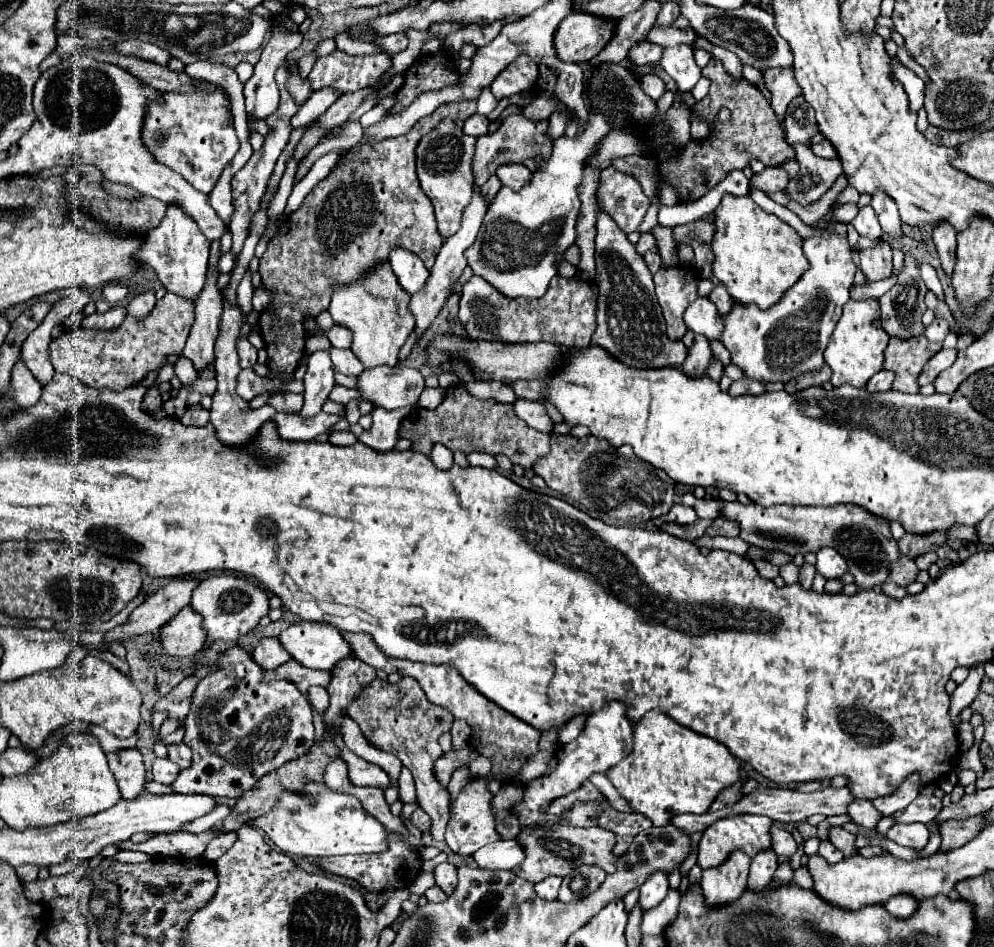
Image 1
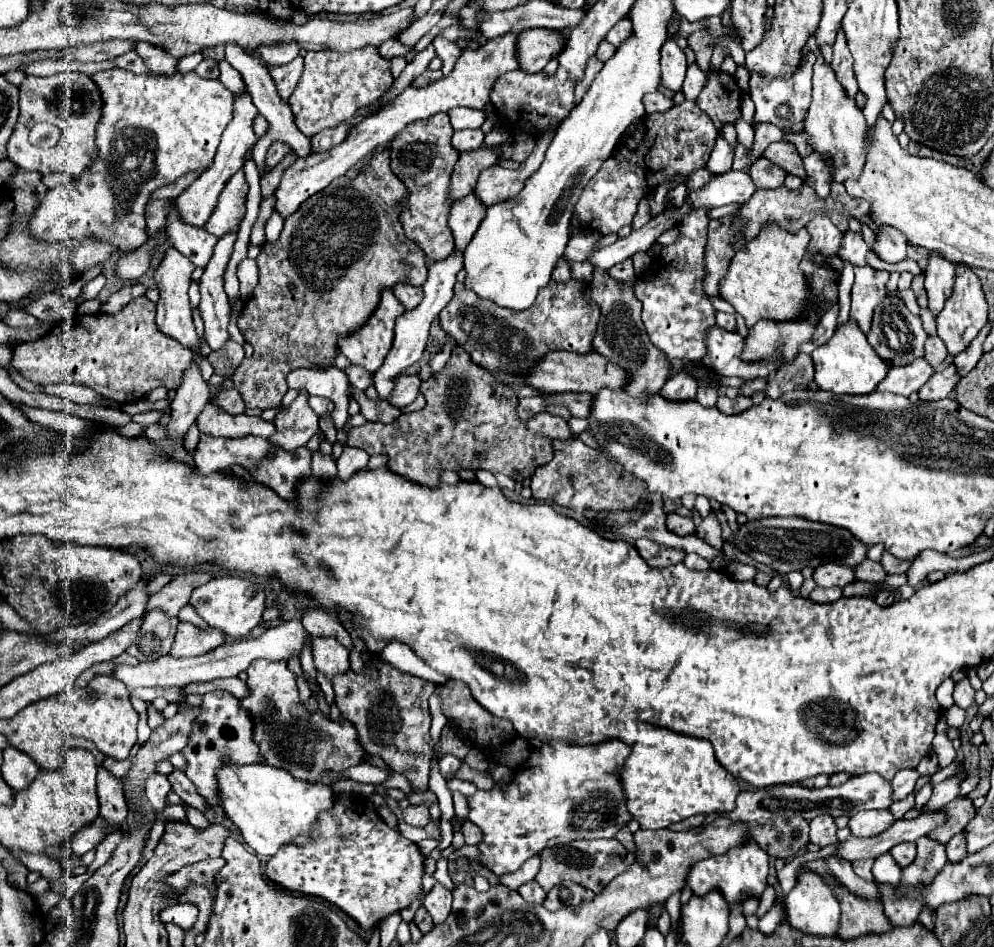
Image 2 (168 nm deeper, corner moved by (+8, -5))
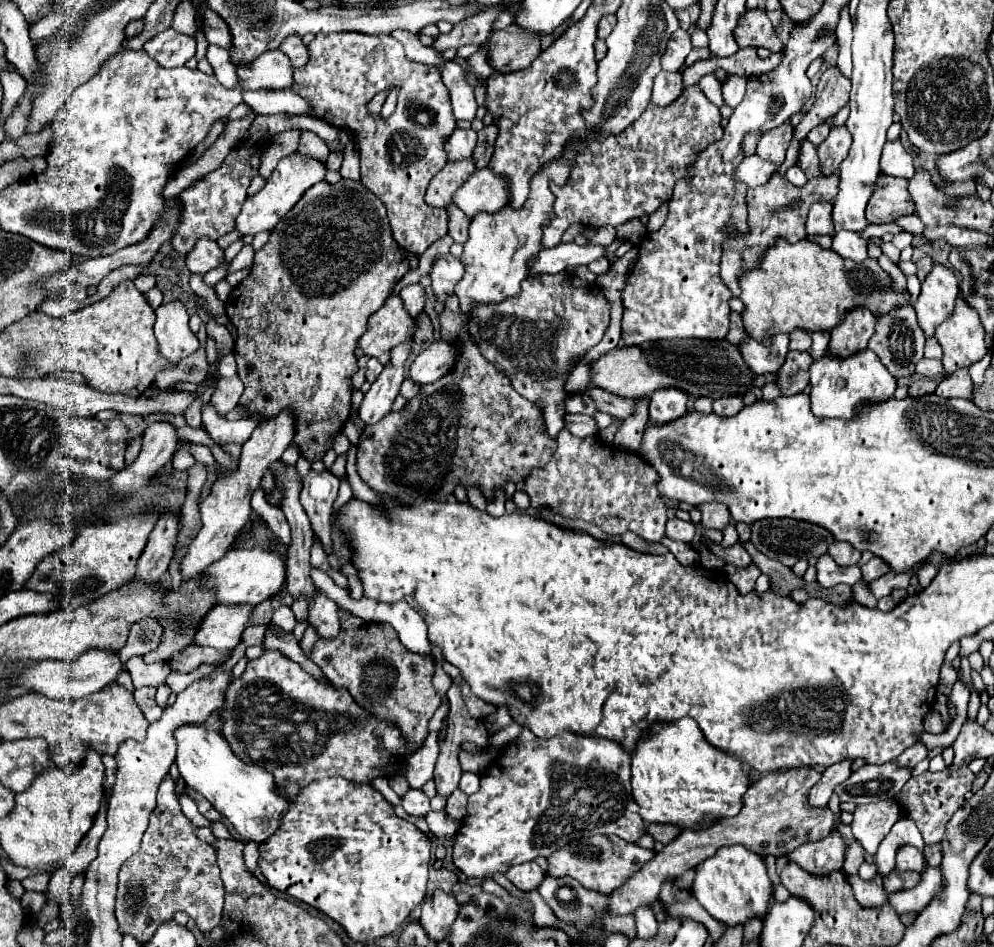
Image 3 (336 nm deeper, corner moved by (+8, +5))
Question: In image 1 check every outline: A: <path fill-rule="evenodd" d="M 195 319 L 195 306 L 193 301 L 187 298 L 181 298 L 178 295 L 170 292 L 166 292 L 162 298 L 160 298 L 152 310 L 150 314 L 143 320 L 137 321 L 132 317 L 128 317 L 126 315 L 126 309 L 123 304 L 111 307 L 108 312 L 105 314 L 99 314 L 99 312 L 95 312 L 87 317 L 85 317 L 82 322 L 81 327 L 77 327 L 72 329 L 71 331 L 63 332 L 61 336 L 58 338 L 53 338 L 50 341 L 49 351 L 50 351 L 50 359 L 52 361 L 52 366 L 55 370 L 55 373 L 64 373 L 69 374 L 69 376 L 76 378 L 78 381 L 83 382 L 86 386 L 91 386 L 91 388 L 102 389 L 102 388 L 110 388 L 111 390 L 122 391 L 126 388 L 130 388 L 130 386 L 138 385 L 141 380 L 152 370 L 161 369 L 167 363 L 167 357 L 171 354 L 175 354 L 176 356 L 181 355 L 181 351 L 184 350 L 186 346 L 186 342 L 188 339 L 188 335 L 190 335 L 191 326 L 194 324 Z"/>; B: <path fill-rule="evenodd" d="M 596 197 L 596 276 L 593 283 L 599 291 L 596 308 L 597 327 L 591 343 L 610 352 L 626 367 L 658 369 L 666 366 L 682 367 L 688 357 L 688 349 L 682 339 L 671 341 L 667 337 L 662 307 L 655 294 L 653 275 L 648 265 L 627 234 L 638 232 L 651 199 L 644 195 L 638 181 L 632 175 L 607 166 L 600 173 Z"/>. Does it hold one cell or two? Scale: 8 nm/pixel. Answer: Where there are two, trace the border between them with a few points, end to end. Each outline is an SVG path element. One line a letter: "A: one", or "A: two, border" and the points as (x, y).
A: two, border (127, 316), (113, 330), (104, 331), (81, 327)
B: two, border (598, 204), (612, 219), (626, 234)

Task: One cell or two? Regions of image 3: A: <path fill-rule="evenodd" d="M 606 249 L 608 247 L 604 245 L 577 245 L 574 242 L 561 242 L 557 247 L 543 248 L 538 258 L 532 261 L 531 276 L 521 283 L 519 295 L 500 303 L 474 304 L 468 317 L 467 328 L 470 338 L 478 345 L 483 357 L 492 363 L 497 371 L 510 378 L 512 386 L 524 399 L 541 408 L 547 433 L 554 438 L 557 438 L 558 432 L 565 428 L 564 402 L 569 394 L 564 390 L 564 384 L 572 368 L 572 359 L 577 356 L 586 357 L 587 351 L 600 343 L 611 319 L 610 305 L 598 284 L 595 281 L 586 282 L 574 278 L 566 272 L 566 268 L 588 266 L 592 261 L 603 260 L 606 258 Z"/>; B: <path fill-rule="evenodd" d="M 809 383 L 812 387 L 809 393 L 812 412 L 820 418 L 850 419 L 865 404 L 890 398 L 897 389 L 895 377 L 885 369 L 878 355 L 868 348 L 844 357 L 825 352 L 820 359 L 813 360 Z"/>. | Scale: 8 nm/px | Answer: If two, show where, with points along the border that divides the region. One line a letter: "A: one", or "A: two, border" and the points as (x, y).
A: two, border (565, 270), (554, 273), (538, 273), (531, 276)
B: one

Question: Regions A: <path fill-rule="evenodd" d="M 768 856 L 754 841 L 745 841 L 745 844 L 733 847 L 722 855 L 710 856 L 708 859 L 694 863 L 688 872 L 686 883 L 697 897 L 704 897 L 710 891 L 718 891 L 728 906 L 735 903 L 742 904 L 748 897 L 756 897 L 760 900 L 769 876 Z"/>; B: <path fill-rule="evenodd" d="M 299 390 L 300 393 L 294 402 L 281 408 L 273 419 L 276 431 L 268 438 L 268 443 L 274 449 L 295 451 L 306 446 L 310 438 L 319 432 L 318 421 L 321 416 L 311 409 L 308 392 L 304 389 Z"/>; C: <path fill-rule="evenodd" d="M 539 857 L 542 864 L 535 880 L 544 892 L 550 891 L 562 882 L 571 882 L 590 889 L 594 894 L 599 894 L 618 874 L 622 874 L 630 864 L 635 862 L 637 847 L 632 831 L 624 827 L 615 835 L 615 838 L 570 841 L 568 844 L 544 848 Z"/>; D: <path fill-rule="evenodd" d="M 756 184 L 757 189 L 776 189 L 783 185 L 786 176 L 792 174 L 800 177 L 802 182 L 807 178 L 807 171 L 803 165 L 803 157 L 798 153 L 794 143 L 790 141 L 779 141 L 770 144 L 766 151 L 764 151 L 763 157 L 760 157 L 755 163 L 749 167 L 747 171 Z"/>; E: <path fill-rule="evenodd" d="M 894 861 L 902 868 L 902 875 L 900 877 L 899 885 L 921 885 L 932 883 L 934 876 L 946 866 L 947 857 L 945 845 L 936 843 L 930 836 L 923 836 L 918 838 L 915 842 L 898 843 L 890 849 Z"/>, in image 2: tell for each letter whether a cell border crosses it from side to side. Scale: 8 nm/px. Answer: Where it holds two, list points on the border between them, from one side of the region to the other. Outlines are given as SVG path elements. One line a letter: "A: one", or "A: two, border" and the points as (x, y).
A: one
B: one
C: two, border (614, 838), (625, 847), (636, 854)
D: two, border (763, 156), (771, 162), (775, 162), (789, 173)
E: two, border (915, 841), (916, 854), (909, 865), (902, 868)

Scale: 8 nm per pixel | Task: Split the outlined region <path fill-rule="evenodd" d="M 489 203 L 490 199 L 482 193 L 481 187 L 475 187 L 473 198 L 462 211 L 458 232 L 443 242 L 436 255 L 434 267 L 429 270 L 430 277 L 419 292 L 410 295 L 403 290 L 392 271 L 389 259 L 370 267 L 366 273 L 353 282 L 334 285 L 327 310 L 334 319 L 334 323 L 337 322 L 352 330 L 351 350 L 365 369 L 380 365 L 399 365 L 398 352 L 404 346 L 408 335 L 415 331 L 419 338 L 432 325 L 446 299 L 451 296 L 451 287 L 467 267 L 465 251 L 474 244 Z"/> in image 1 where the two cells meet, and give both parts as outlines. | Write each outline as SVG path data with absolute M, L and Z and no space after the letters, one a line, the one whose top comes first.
M475 187L473 198L470 199L470 203L462 211L460 228L454 236L446 238L443 245L436 255L434 267L431 268L430 277L426 281L426 285L421 288L417 293L411 295L409 310L411 315L415 316L415 333L417 337L424 333L432 325L434 318L440 313L440 310L445 304L446 299L451 296L453 285L460 278L462 271L467 267L467 258L465 258L465 251L469 246L474 244L478 231L480 231L482 222L486 215L490 203L489 197L486 197L482 193L481 187Z
M389 259L370 267L353 282L334 285L327 310L334 323L352 330L351 350L365 369L400 364L398 352L415 329L415 316L408 308L410 298L394 275Z

